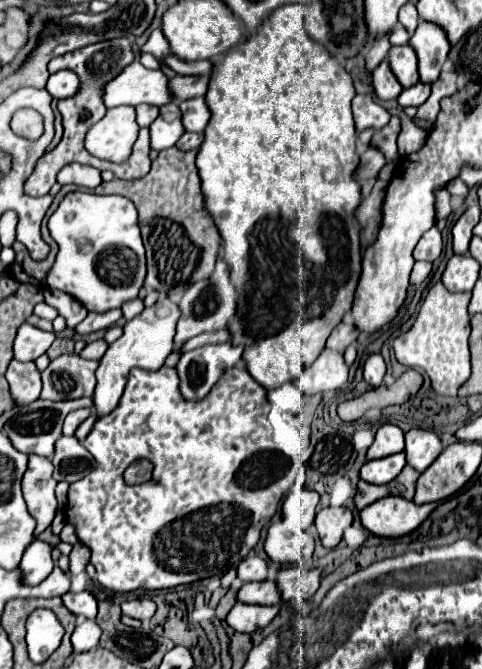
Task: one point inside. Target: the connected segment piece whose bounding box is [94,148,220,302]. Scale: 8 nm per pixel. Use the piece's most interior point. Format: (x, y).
(182, 241)

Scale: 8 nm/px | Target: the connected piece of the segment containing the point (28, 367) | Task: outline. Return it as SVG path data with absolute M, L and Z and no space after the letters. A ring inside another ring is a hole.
M13 359L6 370L5 378L10 386L14 406L24 406L40 396L40 372L34 362L20 362Z

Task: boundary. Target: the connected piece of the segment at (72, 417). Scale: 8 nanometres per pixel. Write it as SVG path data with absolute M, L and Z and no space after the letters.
M80 408L80 410L74 410L70 412L66 418L64 418L64 426L62 426L62 434L64 436L72 436L74 430L78 428L78 424L82 420L86 420L90 416L90 408Z

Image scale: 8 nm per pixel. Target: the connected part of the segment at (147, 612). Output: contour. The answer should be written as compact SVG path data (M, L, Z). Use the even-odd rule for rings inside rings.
M146 598L122 602L122 614L130 616L130 618L150 620L154 616L154 612L156 612L156 604L152 600L146 600Z

